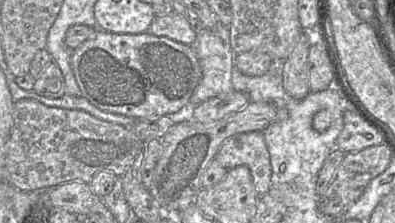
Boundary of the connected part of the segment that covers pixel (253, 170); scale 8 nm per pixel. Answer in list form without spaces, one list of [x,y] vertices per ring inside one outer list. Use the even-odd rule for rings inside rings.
[[[263,132],[237,134],[227,139],[215,158],[225,168],[247,166],[259,197],[268,194],[272,168]]]

